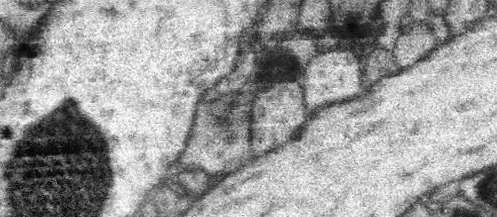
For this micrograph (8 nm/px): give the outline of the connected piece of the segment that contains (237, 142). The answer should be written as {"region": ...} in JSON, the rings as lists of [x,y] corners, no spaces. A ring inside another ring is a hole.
{"region":[[[239,91],[229,93],[229,95],[220,95],[219,99],[199,99],[191,137],[187,141],[187,147],[183,147],[183,153],[179,153],[179,159],[173,163],[170,170],[171,178],[185,169],[187,171],[201,169],[209,175],[221,174],[227,167],[227,163],[233,159],[249,156],[253,97],[251,93],[243,94]]]}

